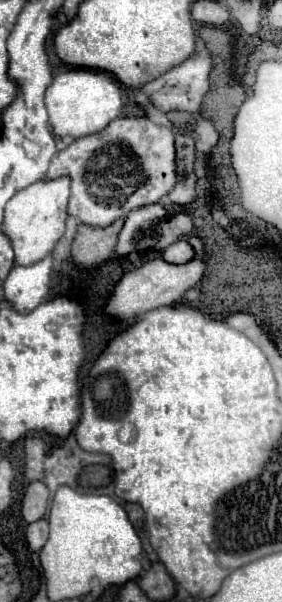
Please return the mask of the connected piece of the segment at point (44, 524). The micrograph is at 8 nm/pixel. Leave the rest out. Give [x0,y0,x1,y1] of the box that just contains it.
[26,518,48,552]

